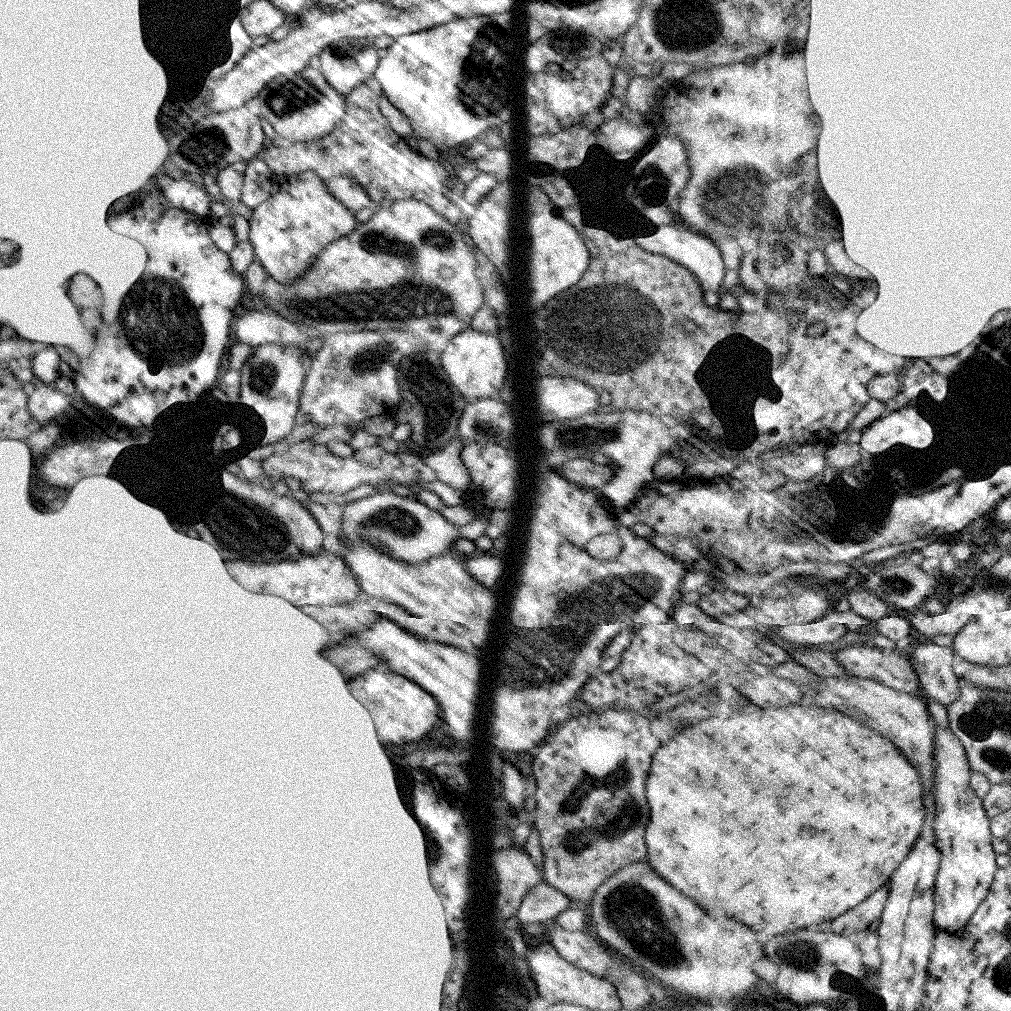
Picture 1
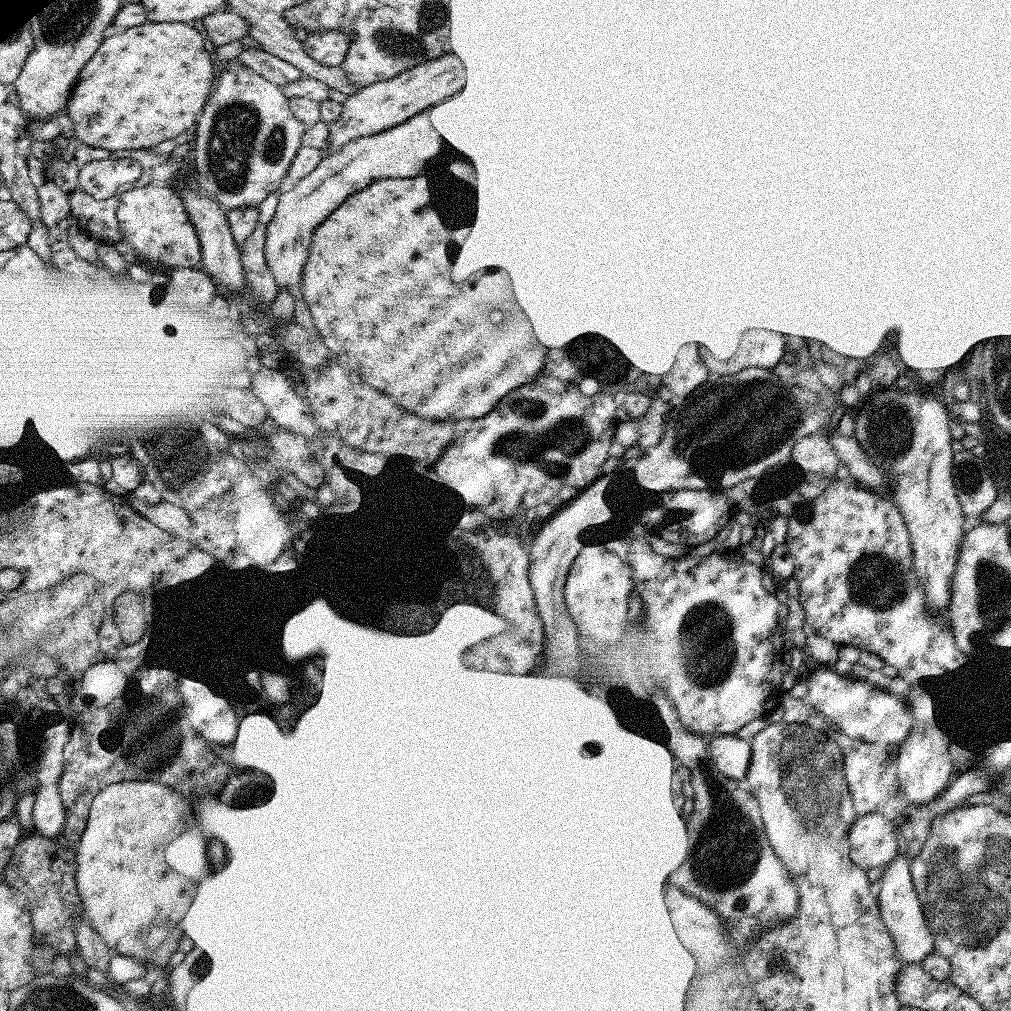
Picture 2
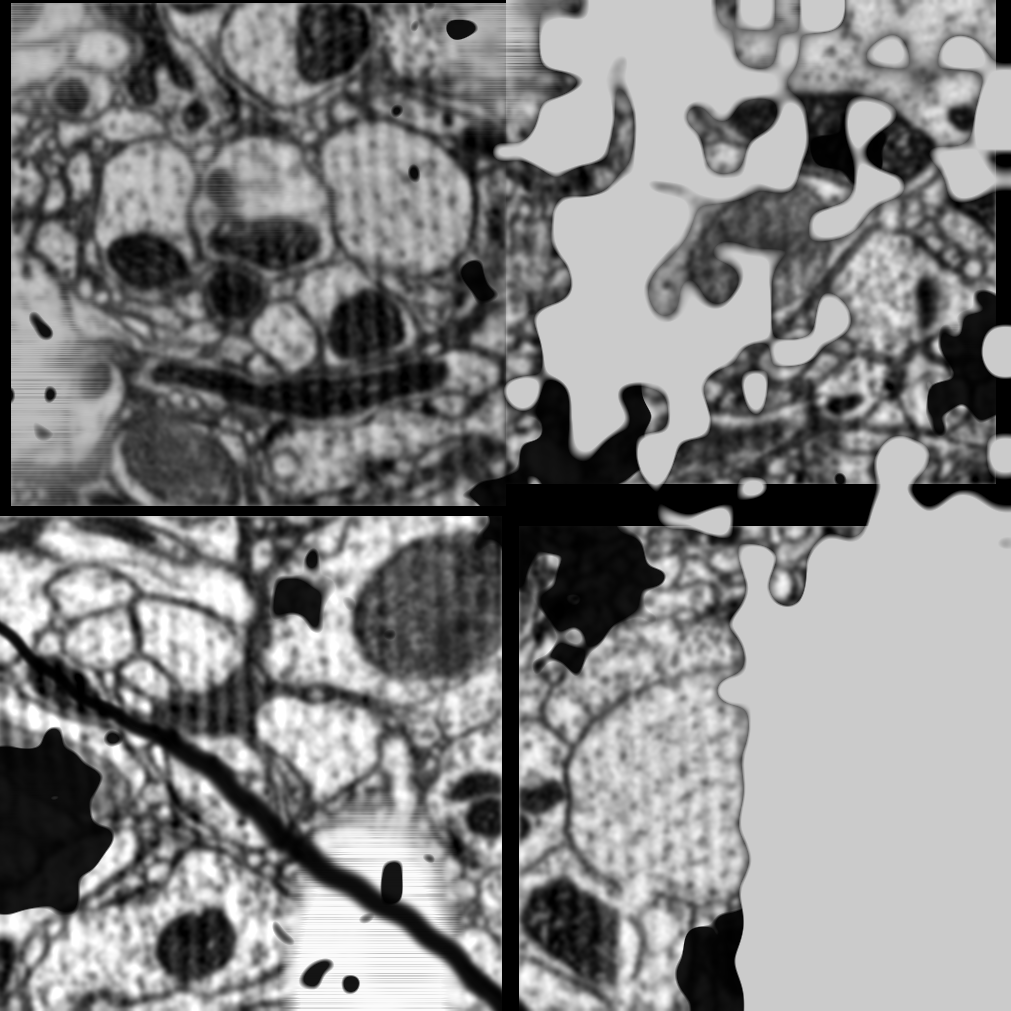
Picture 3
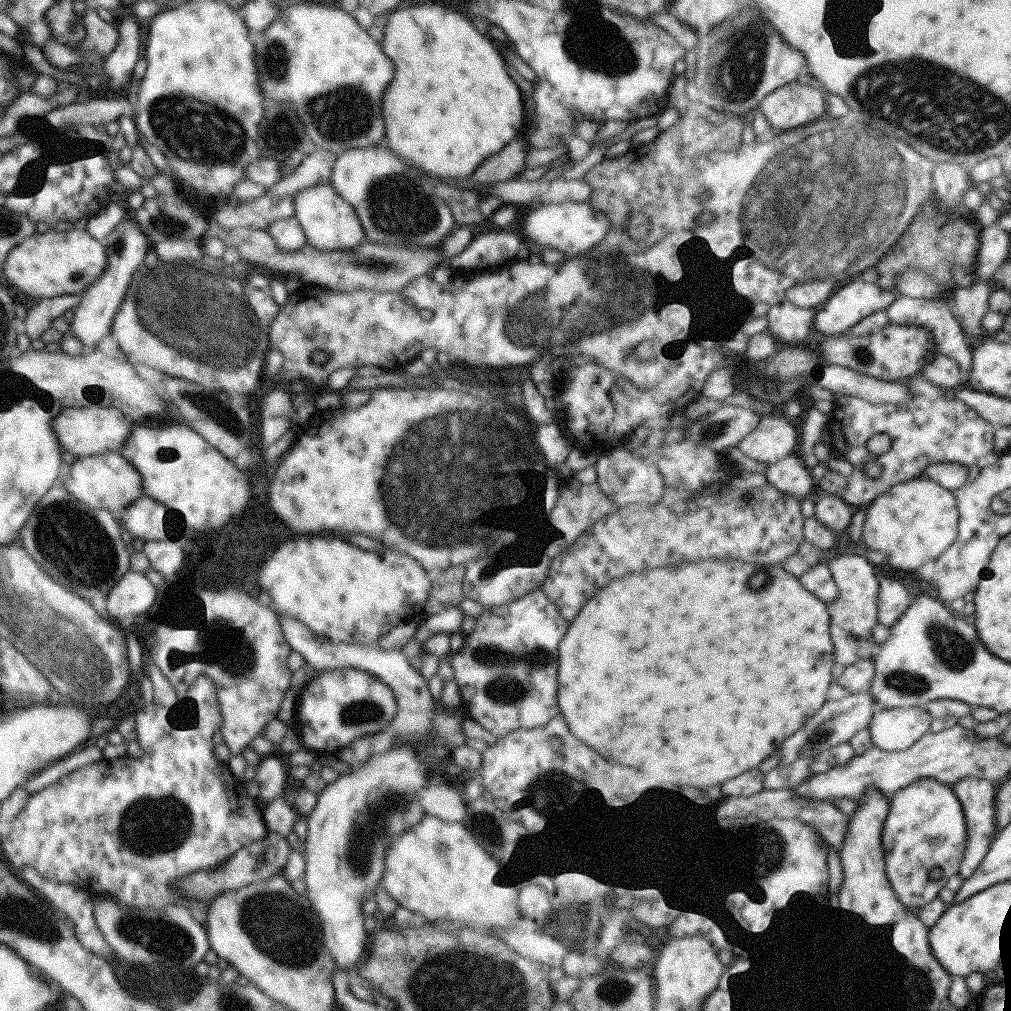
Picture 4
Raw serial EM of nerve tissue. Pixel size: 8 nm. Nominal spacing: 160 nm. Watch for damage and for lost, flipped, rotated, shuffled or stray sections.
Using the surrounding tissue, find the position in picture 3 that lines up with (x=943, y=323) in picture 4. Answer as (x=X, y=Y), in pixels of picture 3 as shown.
(x=891, y=364)

